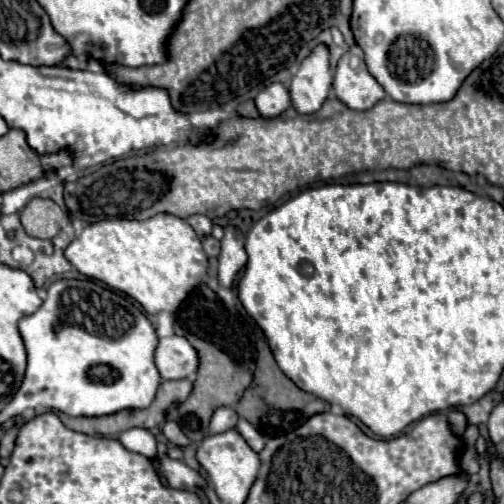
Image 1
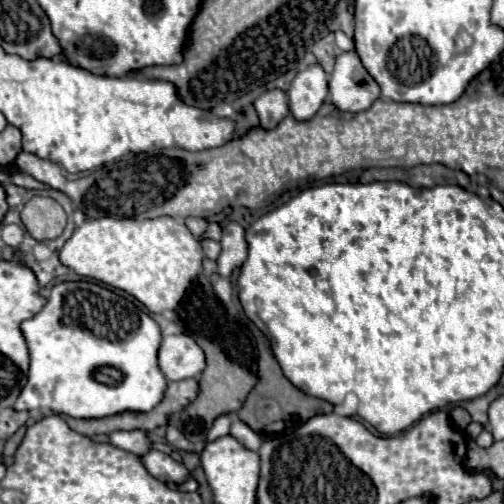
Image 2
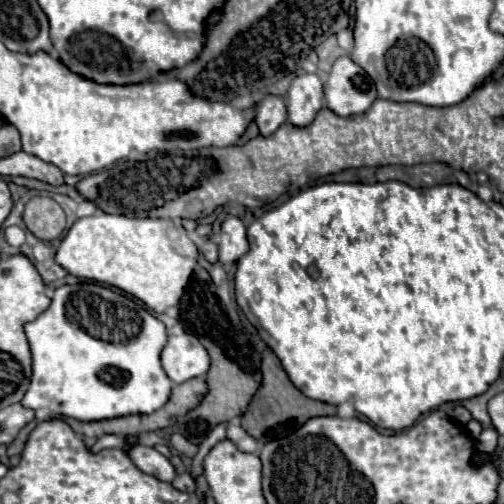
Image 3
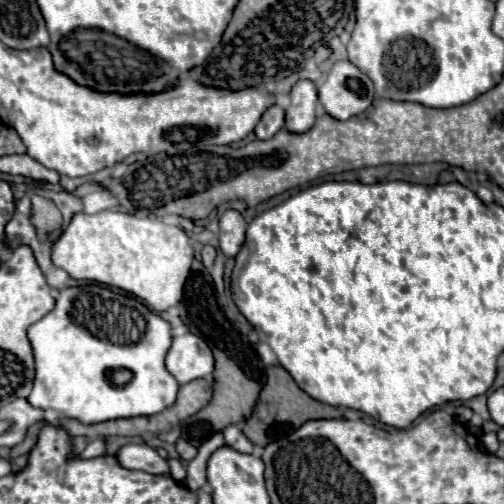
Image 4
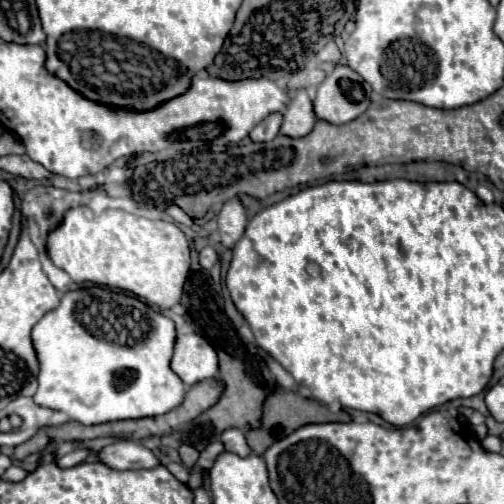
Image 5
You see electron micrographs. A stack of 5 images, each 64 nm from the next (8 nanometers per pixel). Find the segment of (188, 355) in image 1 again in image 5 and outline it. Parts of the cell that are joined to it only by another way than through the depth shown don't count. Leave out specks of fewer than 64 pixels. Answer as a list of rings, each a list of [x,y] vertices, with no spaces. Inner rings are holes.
[[[198,334],[178,336],[174,354],[170,360],[172,372],[178,374],[178,378],[192,386],[200,380],[212,378],[218,374],[218,360],[214,348]]]

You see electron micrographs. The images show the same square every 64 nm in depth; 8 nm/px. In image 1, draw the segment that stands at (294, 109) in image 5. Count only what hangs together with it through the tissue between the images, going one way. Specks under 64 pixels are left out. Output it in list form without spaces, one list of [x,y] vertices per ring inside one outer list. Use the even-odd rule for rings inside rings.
[[[318,44],[302,60],[300,70],[292,76],[288,90],[292,96],[292,106],[300,114],[312,114],[320,110],[332,88],[332,70],[330,70],[330,48]]]

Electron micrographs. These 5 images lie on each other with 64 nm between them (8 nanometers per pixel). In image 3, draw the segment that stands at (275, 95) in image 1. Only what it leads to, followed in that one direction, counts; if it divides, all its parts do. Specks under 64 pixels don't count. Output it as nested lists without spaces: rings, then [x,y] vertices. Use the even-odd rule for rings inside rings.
[[[268,94],[256,104],[256,122],[262,136],[270,136],[280,124],[286,122],[286,104],[282,96]]]

